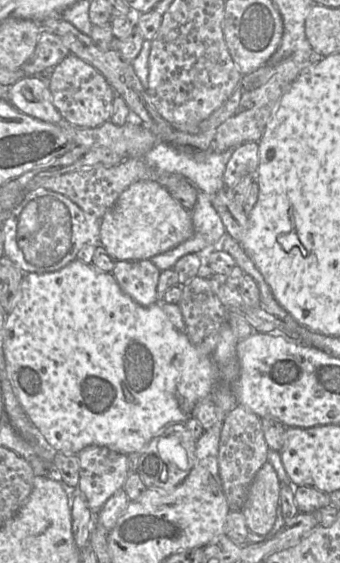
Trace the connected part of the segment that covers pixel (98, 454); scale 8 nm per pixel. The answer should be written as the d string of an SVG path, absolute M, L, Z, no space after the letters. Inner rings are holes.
M89 445L77 454L80 464L78 489L93 515L123 485L129 474L128 455L105 446Z

